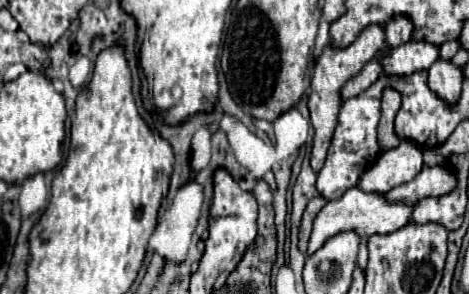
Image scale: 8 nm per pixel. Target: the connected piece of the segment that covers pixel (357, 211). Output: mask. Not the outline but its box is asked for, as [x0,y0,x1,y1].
[309,186,415,254]

